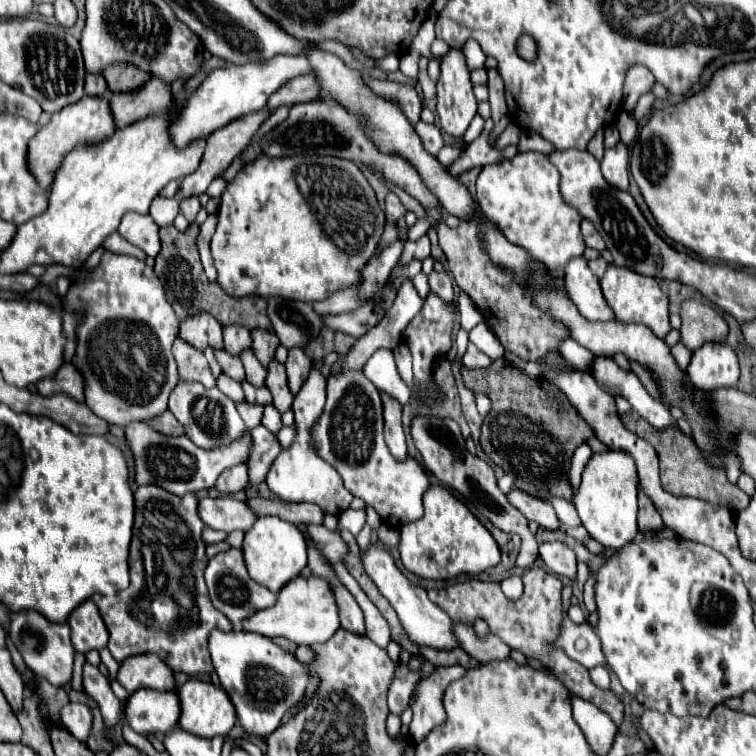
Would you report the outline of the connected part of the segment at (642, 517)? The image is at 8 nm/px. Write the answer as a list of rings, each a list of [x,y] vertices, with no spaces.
[[[639,489],[639,531],[647,533],[647,531],[661,531],[661,529],[663,529],[663,521],[657,509],[653,509],[649,497],[645,497],[645,493],[641,493]]]

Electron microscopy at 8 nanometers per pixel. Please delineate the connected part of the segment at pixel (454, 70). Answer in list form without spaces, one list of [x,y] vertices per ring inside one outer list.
[[[449,47],[447,55],[441,57],[441,73],[437,79],[437,119],[445,133],[449,133],[455,139],[461,139],[465,129],[469,127],[471,119],[477,113],[477,99],[473,97],[473,85],[471,85],[471,71],[467,67],[465,55],[461,47]]]

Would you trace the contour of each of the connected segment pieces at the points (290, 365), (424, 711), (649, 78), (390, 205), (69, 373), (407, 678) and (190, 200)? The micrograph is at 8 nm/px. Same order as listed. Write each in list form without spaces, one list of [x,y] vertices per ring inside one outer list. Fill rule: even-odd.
[[[299,347],[289,349],[289,357],[285,361],[285,369],[287,369],[289,391],[293,395],[301,387],[301,381],[305,381],[305,373],[309,373],[309,367],[311,367],[311,359],[303,353],[303,349],[299,349]]]
[[[449,665],[449,667],[437,667],[427,679],[421,679],[415,695],[417,701],[411,703],[413,707],[413,721],[409,725],[409,735],[413,741],[425,739],[425,733],[429,729],[435,729],[445,723],[445,707],[443,707],[443,695],[451,681],[457,681],[465,675],[465,667],[461,665]]]
[[[631,65],[625,75],[625,85],[623,85],[623,107],[631,111],[635,103],[639,101],[641,95],[651,91],[655,85],[653,73],[645,65]]]
[[[387,193],[387,197],[385,197],[385,217],[387,217],[389,221],[397,223],[399,217],[405,215],[405,211],[407,211],[407,209],[401,205],[399,197],[397,197],[395,193]]]
[[[65,363],[57,371],[57,377],[49,377],[45,381],[39,381],[37,389],[45,397],[51,397],[53,393],[67,393],[77,403],[85,401],[85,395],[83,395],[83,377],[81,377],[81,373],[77,371],[77,367],[73,363]]]
[[[407,665],[397,667],[397,677],[393,679],[393,685],[389,687],[389,711],[391,713],[403,713],[403,709],[409,705],[411,693],[419,679],[421,675],[411,673]]]
[[[187,197],[181,201],[181,213],[193,223],[197,213],[201,211],[201,203],[199,203],[199,197]]]

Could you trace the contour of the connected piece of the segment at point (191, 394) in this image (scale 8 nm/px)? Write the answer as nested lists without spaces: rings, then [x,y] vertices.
[[[179,379],[169,397],[169,411],[185,427],[185,435],[203,449],[227,445],[245,431],[245,425],[235,409],[235,403],[229,401],[229,397],[225,397],[219,389],[205,389],[201,383],[195,381]]]

